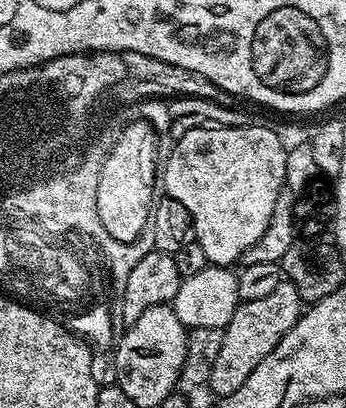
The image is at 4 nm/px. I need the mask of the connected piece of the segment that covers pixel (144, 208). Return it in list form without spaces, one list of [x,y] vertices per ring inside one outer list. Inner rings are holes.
[[[133,121],[125,130],[118,132],[112,140],[112,144],[109,146],[108,153],[103,159],[102,169],[95,173],[95,180],[98,183],[98,207],[100,222],[105,224],[105,228],[109,229],[109,232],[114,232],[118,236],[118,239],[122,243],[129,243],[131,240],[138,237],[139,231],[147,228],[151,225],[151,214],[153,211],[155,192],[153,193],[153,176],[159,173],[159,157],[157,161],[157,133],[148,125],[145,121]]]

